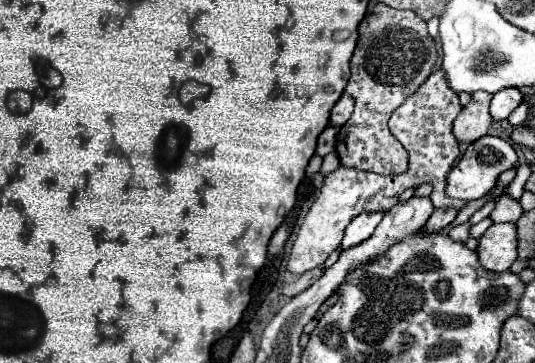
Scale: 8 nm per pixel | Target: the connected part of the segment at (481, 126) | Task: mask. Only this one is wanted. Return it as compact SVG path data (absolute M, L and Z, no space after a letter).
M474 92L468 106L462 108L458 118L454 120L454 136L458 142L474 142L488 134L494 118L490 114L492 94Z

